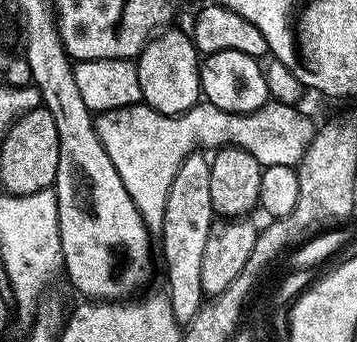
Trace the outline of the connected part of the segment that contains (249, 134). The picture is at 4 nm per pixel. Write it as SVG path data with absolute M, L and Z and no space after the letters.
M271 100L253 112L237 114L200 102L180 115L171 116L163 115L140 102L129 107L98 113L95 129L130 198L138 207L142 220L147 224L148 232L157 234L161 230L171 182L185 157L198 148L240 148L253 154L253 158L257 158L257 162L264 168L298 166L303 160L305 150L309 150L317 131L317 124L314 124L301 109L302 107L294 104L282 104Z

